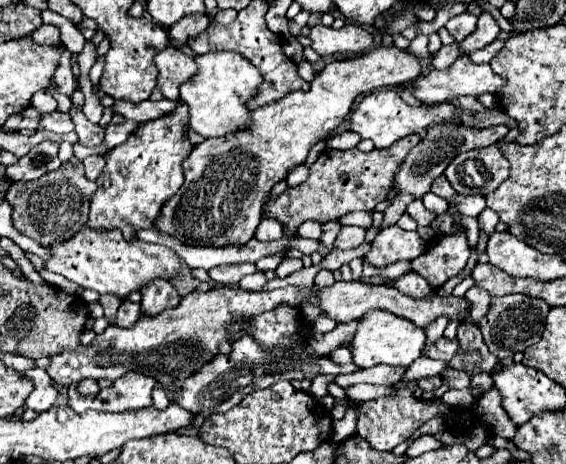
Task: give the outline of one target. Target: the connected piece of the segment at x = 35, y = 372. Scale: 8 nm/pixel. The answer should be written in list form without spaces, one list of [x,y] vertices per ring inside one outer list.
[[[35,367],[35,369],[25,369],[25,371],[21,371],[21,373],[27,375],[27,377],[33,381],[33,385],[35,385],[33,393],[31,393],[31,395],[27,397],[27,401],[25,401],[25,407],[27,407],[27,409],[33,409],[33,411],[37,411],[37,413],[43,413],[43,411],[47,411],[49,407],[53,407],[53,403],[55,403],[55,399],[57,399],[57,391],[53,389],[53,383],[51,383],[47,371]]]

